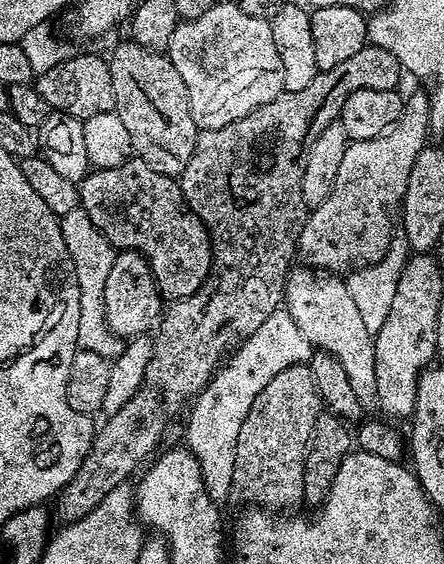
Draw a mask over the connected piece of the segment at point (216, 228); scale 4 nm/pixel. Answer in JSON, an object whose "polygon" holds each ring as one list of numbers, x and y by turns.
{"polygon":[[367,44,356,52,356,56,336,64,336,68,319,70,308,88,300,88,300,92,283,90,276,100,256,108,248,116,232,124,224,124,224,128,199,133,192,160,188,160,188,168,184,168,180,175,180,185,188,208,201,220,210,237,210,271,204,284,200,284,192,296,175,301,171,305,174,307,171,310,169,307,157,323,143,384,130,402,124,404,115,415,107,417,103,426,101,423,97,427,89,456,80,464,76,476,72,476,69,484,57,495,56,518,57,521,59,518,59,523,69,524,88,516,88,512,92,512,112,488,125,483,130,478,129,474,157,448,166,425,182,409,185,411,191,399,209,383,231,347,256,332,268,314,283,305,286,276,292,266,290,257,295,257,298,237,308,217,308,208,300,192,306,154,316,136,320,136,328,124,339,121,344,100,348,100,352,92,360,88,398,90,402,70,404,74,402,65,392,52]]}

